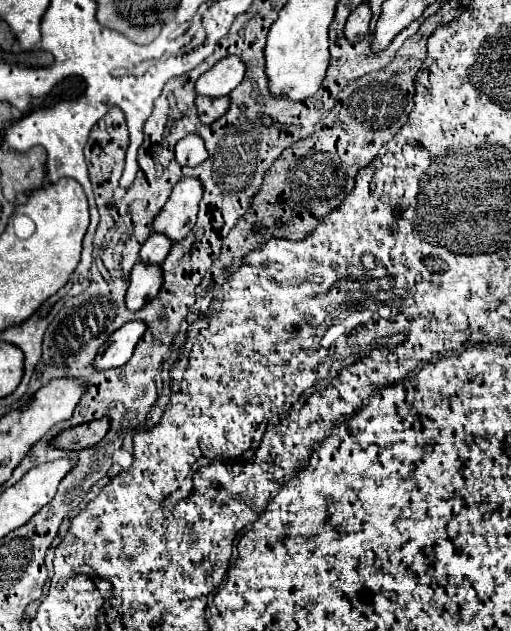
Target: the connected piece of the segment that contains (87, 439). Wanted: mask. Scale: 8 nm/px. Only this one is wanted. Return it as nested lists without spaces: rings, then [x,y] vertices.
[[[107,419],[83,423],[83,425],[77,425],[77,427],[61,431],[57,437],[51,439],[51,447],[81,451],[81,449],[97,445],[103,439],[103,435],[107,433],[107,429],[109,429],[109,421]]]

